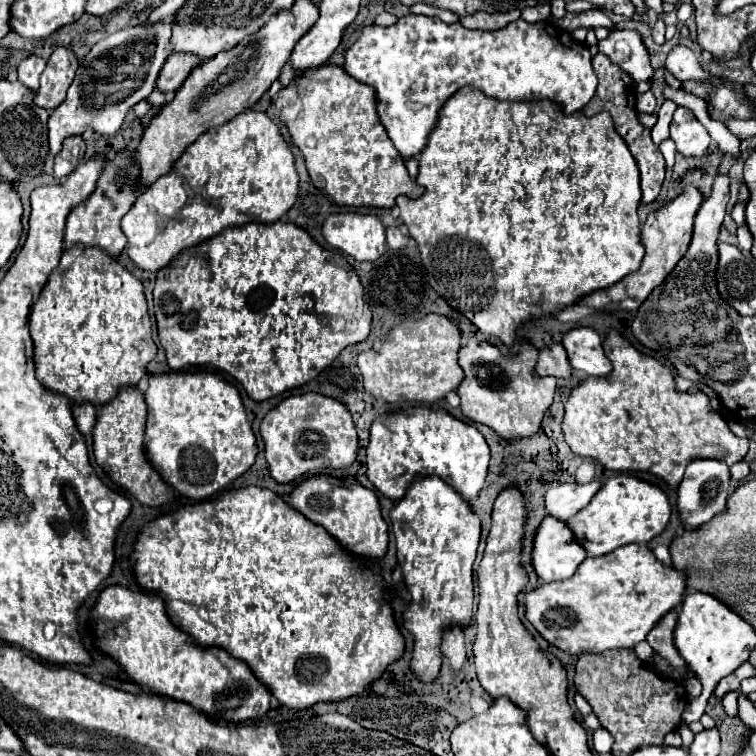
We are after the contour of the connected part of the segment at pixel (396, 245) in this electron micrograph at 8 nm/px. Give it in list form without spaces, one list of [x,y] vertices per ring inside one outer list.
[[[388,228],[386,238],[388,238],[388,246],[392,250],[400,250],[400,248],[404,248],[408,244],[408,236],[404,236],[398,228]]]

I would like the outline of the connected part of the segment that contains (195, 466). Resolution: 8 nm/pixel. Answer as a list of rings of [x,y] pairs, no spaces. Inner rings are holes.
[[[220,374],[150,376],[144,392],[148,404],[146,452],[162,480],[180,494],[204,500],[230,486],[256,462],[256,438],[240,392]]]

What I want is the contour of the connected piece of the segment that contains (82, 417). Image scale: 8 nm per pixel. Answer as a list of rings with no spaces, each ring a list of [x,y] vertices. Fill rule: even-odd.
[[[74,402],[72,404],[72,416],[76,420],[76,426],[78,430],[88,436],[92,432],[92,426],[94,426],[94,420],[96,420],[96,410],[90,402]]]

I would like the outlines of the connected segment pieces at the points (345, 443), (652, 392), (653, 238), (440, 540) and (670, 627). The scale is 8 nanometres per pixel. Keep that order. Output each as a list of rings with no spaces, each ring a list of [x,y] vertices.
[[[316,392],[284,398],[264,416],[260,432],[266,444],[270,474],[282,484],[320,468],[348,468],[358,456],[358,434],[348,408],[338,400]]]
[[[610,332],[604,342],[606,356],[612,360],[612,374],[606,378],[588,378],[578,388],[572,390],[566,402],[566,414],[562,422],[564,440],[576,456],[592,458],[600,462],[606,470],[614,472],[650,472],[662,478],[670,488],[676,488],[688,462],[696,458],[716,458],[728,466],[744,460],[748,452],[748,440],[738,438],[728,428],[726,420],[712,410],[708,396],[676,392],[674,378],[668,368],[664,368],[656,358],[644,356],[630,342],[626,342],[618,332]]]
[[[686,186],[678,198],[666,202],[660,210],[650,212],[648,220],[646,220],[646,224],[642,228],[642,242],[646,244],[646,256],[642,260],[642,266],[636,272],[624,276],[612,288],[594,292],[590,296],[584,296],[580,300],[580,304],[600,308],[600,310],[636,310],[646,300],[646,296],[658,284],[662,284],[662,280],[674,270],[678,260],[686,254],[688,244],[692,240],[694,216],[698,212],[698,208],[702,206],[702,202],[704,202],[702,192],[696,186]]]
[[[438,476],[416,478],[408,488],[406,496],[390,512],[392,530],[398,546],[398,564],[402,568],[404,584],[412,596],[410,604],[402,614],[404,628],[414,636],[414,652],[410,660],[410,670],[422,682],[434,682],[442,666],[442,634],[452,628],[468,628],[472,624],[472,606],[474,606],[474,582],[472,582],[472,564],[476,558],[480,542],[480,520],[446,482]]]
[[[670,610],[646,636],[646,642],[664,656],[674,668],[684,668],[682,658],[678,658],[678,650],[674,650],[674,626],[676,626],[676,610]]]

